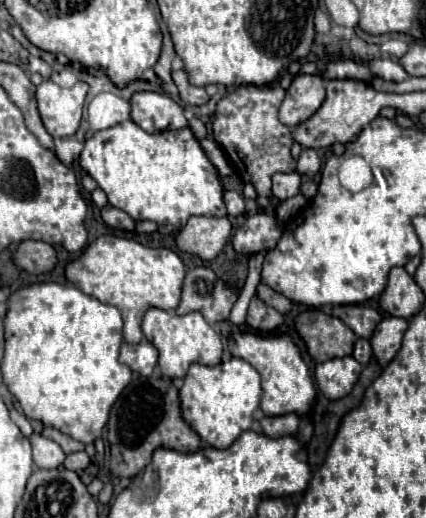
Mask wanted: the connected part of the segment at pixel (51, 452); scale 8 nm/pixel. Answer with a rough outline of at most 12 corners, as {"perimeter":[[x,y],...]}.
{"perimeter":[[31,435],[33,461],[53,469],[63,463],[65,453],[55,441]]}

